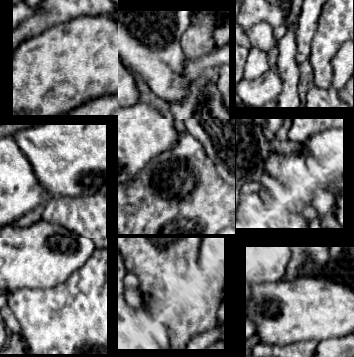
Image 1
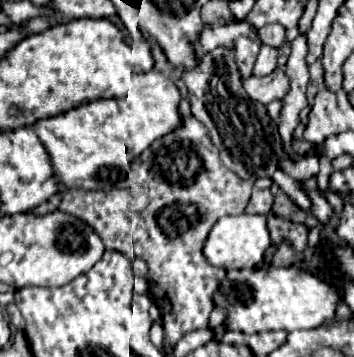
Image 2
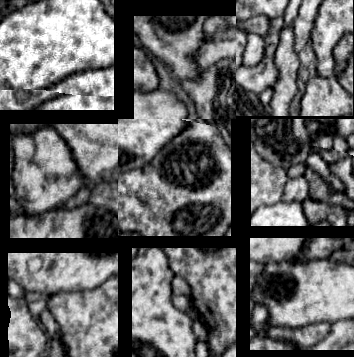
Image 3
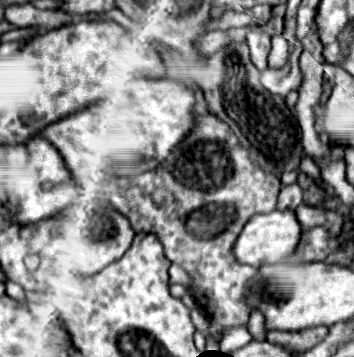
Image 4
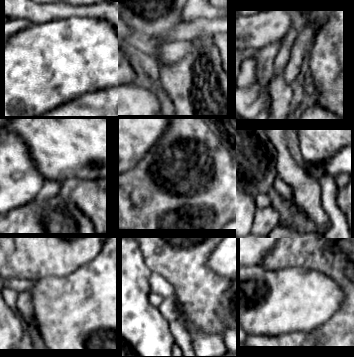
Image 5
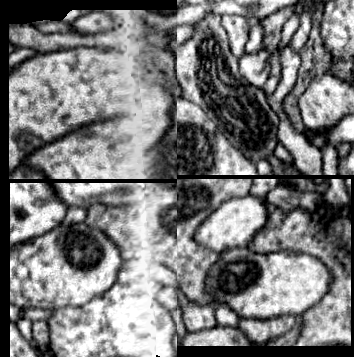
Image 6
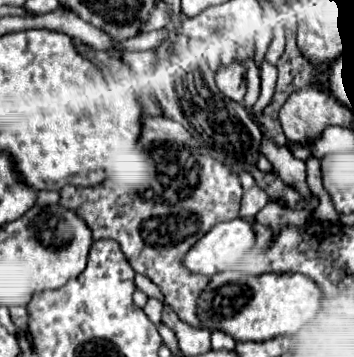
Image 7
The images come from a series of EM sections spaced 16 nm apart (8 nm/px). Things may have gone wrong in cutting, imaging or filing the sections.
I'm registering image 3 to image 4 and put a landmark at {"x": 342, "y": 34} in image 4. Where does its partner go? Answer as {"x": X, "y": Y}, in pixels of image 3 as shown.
{"x": 338, "y": 48}

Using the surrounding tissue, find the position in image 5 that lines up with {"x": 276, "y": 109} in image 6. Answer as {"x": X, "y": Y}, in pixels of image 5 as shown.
{"x": 275, "y": 140}

